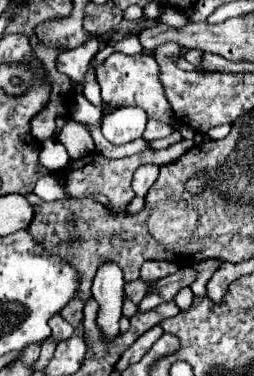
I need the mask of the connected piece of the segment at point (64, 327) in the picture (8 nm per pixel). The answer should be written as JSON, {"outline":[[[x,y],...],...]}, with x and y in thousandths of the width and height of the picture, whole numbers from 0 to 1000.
{"outline":[[[240,835],[201,840],[193,867],[201,867],[201,878],[209,878],[201,899],[217,899],[224,910],[232,910],[232,904],[264,904],[264,899],[280,899],[280,888],[287,888],[287,867],[280,867],[264,851],[248,851]]]}

